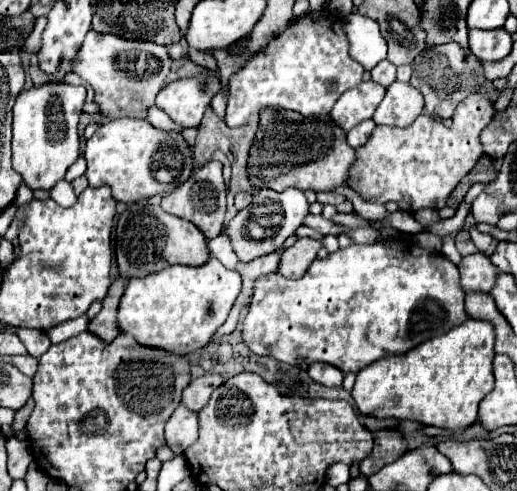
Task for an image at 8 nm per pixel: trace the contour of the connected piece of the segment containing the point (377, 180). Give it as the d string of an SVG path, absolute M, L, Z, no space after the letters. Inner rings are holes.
M477 93L477 95L469 95L465 101L461 101L461 105L455 109L451 127L443 127L443 123L437 117L427 115L427 113L421 113L413 125L403 127L403 129L379 125L379 127L375 127L369 141L363 147L355 149L355 163L351 165L349 177L345 183L349 189L359 193L359 197L365 201L371 201L371 203L395 201L399 205L399 209L407 211L407 213L415 213L425 207L443 209L449 193L483 157L483 147L481 147L479 135L491 123L493 115L495 115L493 105L481 93Z

